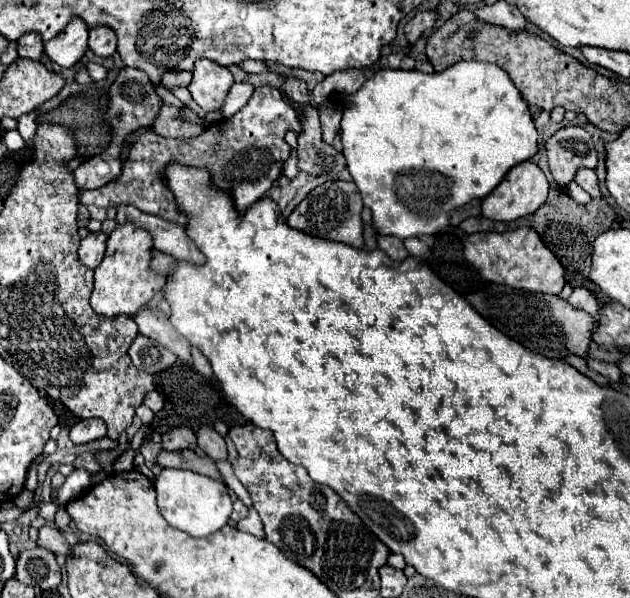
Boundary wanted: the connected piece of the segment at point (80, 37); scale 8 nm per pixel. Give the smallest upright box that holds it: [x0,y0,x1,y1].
[44,16,88,68]

